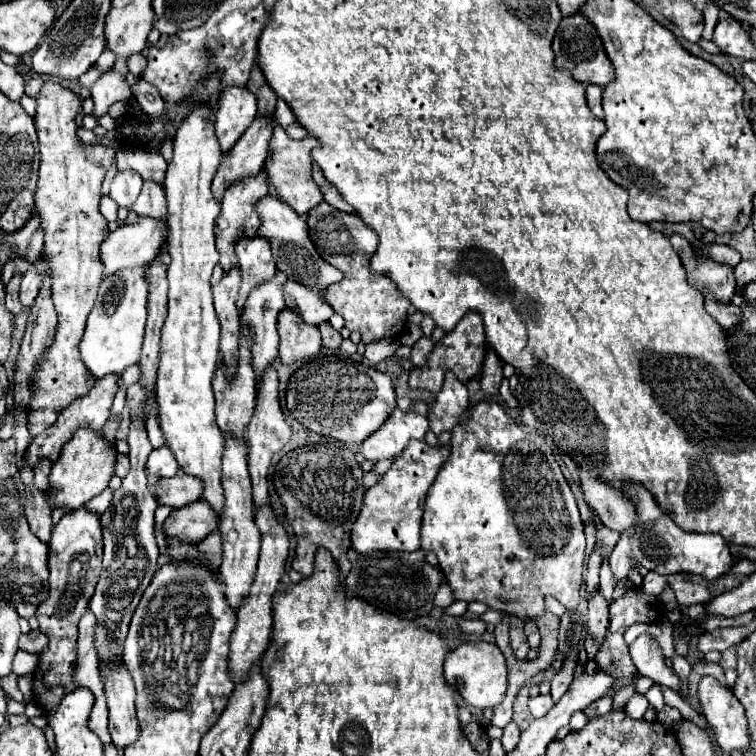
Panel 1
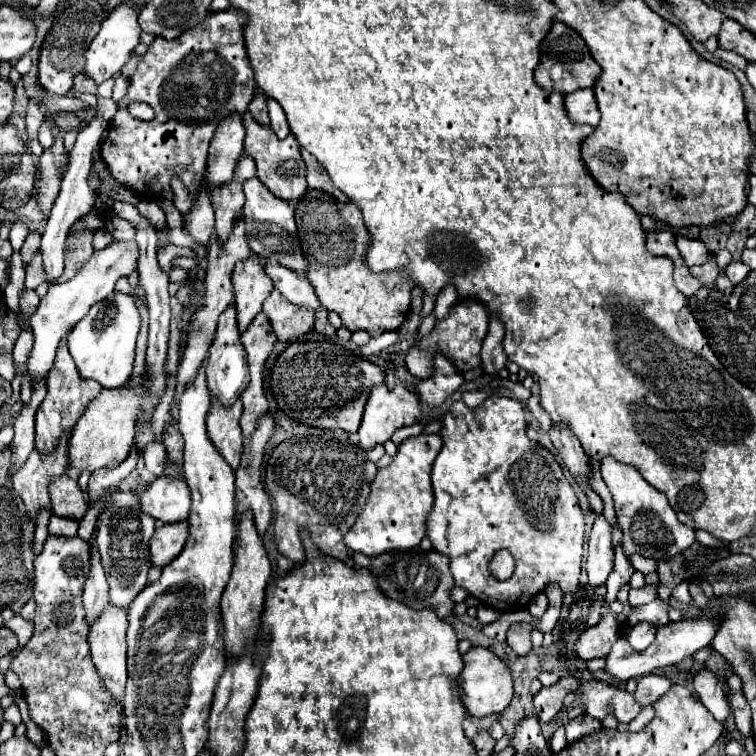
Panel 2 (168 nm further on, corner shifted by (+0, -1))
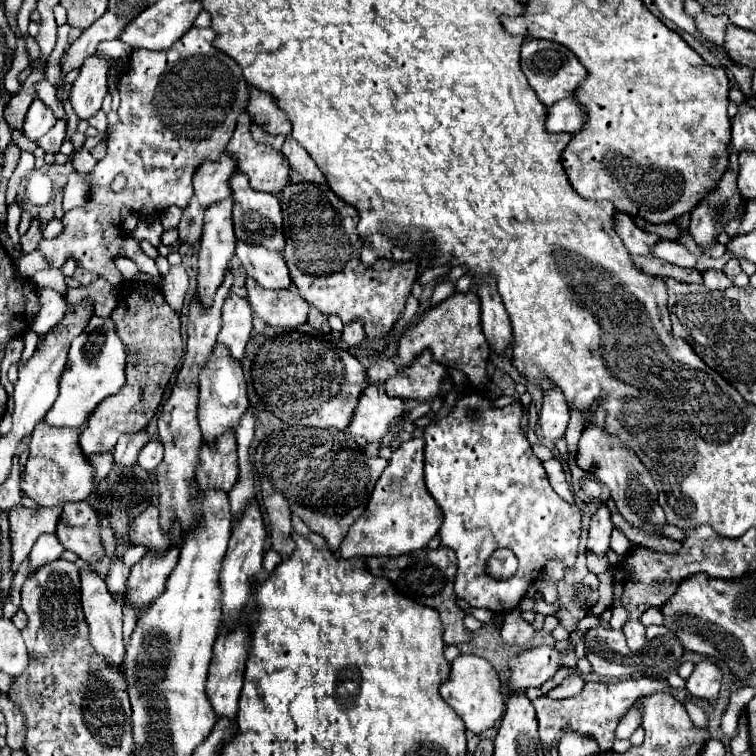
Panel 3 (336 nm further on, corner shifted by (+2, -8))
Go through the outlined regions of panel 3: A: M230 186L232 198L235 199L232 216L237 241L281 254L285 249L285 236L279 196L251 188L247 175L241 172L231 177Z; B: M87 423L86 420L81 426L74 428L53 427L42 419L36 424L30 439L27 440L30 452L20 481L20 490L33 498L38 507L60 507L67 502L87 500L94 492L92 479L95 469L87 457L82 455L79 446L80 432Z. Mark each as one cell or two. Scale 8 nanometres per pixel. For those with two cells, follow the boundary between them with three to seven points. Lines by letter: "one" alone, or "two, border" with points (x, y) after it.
A: one
B: one

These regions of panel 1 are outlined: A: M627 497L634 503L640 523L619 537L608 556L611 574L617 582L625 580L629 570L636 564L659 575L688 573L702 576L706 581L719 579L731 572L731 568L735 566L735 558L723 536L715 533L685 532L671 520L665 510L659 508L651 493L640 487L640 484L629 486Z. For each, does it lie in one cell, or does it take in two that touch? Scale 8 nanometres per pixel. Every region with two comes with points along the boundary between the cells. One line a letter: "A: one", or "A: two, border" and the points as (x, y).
A: one

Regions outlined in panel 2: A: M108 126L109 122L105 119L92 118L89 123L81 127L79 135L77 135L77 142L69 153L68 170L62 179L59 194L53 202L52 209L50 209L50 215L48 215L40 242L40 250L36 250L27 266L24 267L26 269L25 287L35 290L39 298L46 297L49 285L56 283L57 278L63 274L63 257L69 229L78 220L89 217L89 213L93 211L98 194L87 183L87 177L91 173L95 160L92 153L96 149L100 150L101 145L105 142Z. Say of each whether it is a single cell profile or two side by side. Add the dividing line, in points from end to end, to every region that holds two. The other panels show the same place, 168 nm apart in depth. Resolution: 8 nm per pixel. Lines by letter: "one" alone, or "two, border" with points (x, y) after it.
A: two, border (40, 250), (47, 279), (33, 289)

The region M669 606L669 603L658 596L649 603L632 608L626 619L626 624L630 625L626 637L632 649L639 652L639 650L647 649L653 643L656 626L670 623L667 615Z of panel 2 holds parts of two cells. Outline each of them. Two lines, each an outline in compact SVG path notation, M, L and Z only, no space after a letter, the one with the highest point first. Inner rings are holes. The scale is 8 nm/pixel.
M658 596L649 603L632 608L631 613L627 616L626 624L632 626L636 625L637 622L647 621L652 623L653 626L667 625L667 623L670 623L670 618L667 615L669 606L669 603Z
M647 621L637 622L636 625L630 626L629 632L626 632L626 637L631 644L631 648L636 652L644 650L655 640L656 626Z

